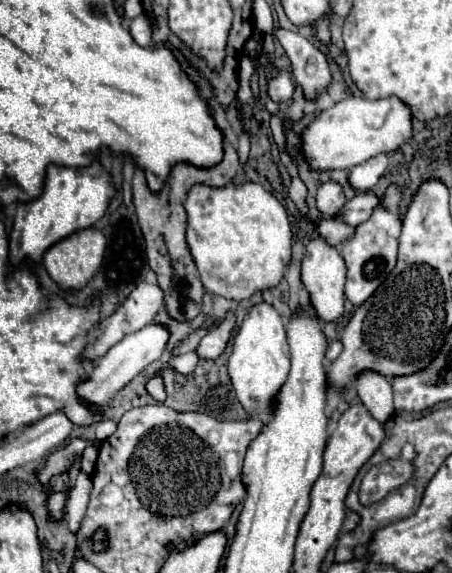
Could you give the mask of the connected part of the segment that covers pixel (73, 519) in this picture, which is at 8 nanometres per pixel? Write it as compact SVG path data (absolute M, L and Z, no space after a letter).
M80 471L74 489L68 495L68 503L66 503L66 519L68 519L68 527L70 531L78 531L80 521L86 513L86 505L88 505L88 495L90 495L90 475L86 475L84 471Z

